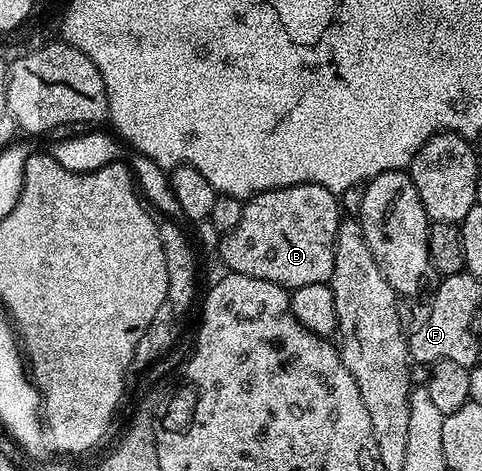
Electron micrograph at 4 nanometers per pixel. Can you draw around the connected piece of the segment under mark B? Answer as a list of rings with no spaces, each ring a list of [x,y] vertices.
[[[295,184],[260,192],[244,204],[238,226],[223,233],[220,256],[228,272],[262,278],[289,290],[328,284],[342,219],[337,193],[317,184]]]

